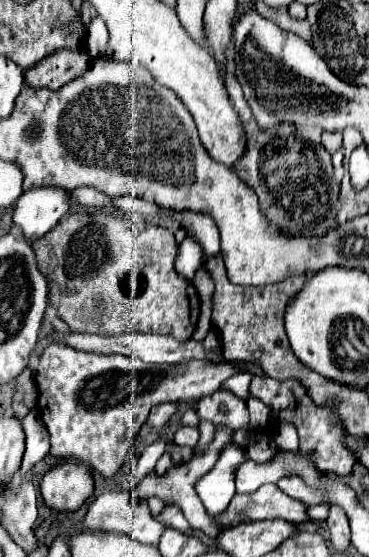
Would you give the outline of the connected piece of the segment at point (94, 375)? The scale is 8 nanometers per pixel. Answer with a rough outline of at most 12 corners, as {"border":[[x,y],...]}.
{"border":[[50,343],[36,369],[50,455],[114,477],[152,405],[242,369],[150,365]]}

